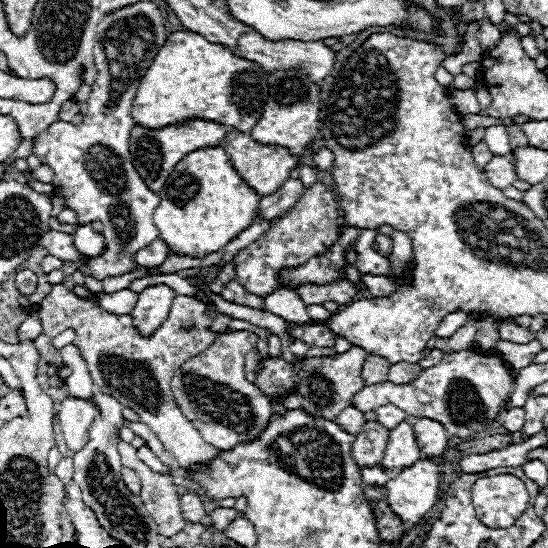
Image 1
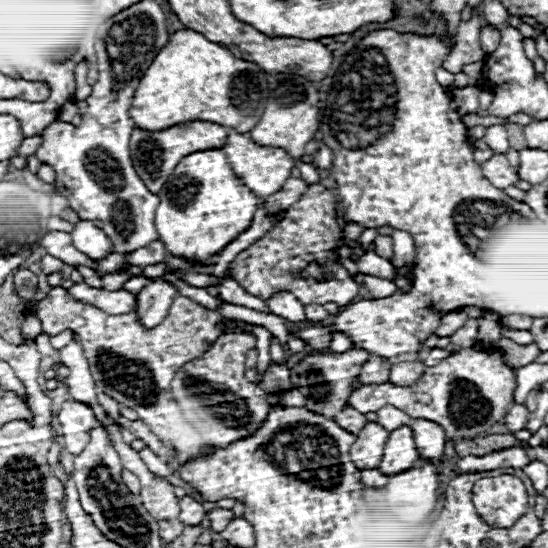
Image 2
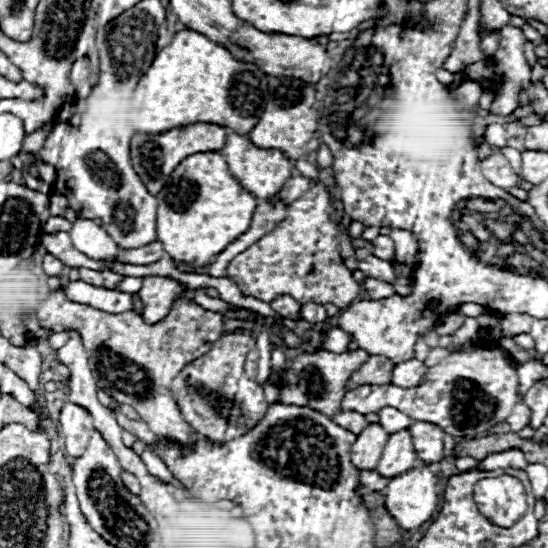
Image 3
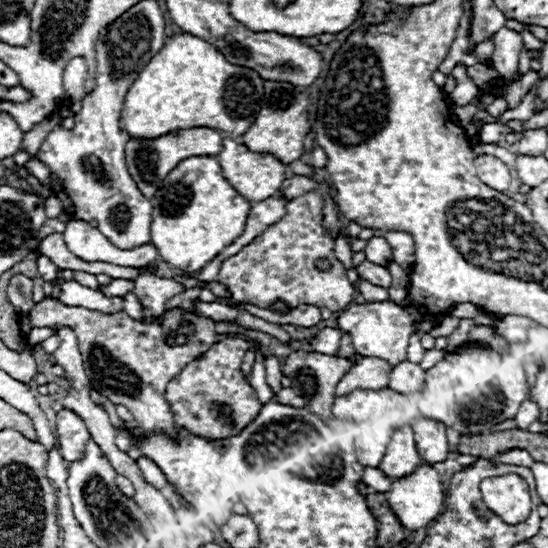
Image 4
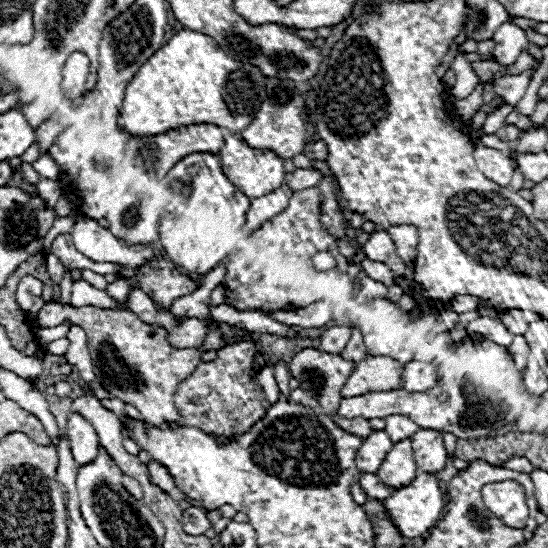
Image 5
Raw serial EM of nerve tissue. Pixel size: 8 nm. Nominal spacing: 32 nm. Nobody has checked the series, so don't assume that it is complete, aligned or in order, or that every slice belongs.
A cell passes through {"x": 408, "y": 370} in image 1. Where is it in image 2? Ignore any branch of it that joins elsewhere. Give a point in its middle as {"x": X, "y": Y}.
{"x": 406, "y": 374}

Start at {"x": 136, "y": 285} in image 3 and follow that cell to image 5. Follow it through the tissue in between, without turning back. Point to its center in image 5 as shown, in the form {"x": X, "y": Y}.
{"x": 118, "y": 291}

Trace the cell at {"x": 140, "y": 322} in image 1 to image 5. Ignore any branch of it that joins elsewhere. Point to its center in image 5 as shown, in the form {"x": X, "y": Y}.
{"x": 159, "y": 279}

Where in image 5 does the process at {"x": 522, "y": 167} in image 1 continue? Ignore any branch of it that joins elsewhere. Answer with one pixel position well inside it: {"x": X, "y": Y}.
{"x": 537, "y": 167}

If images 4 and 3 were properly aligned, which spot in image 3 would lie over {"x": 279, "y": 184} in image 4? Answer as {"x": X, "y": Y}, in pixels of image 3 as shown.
{"x": 284, "y": 182}

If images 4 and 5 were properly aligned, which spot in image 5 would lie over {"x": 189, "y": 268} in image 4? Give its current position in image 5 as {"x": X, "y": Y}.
{"x": 198, "y": 269}

